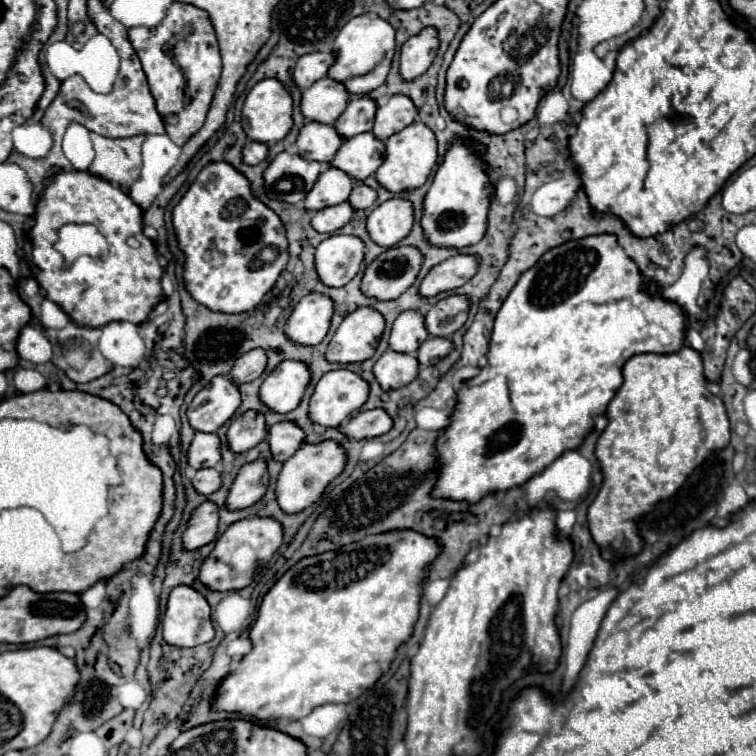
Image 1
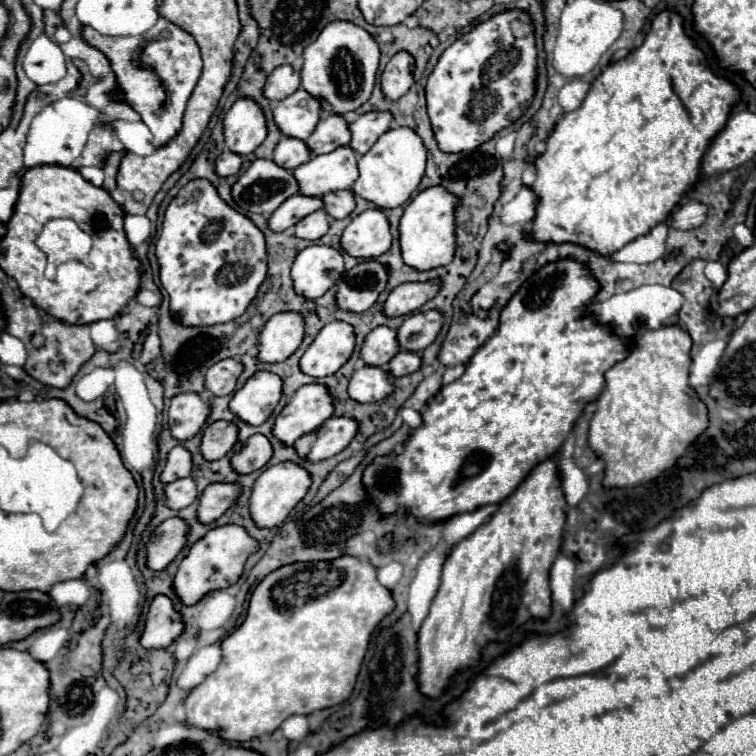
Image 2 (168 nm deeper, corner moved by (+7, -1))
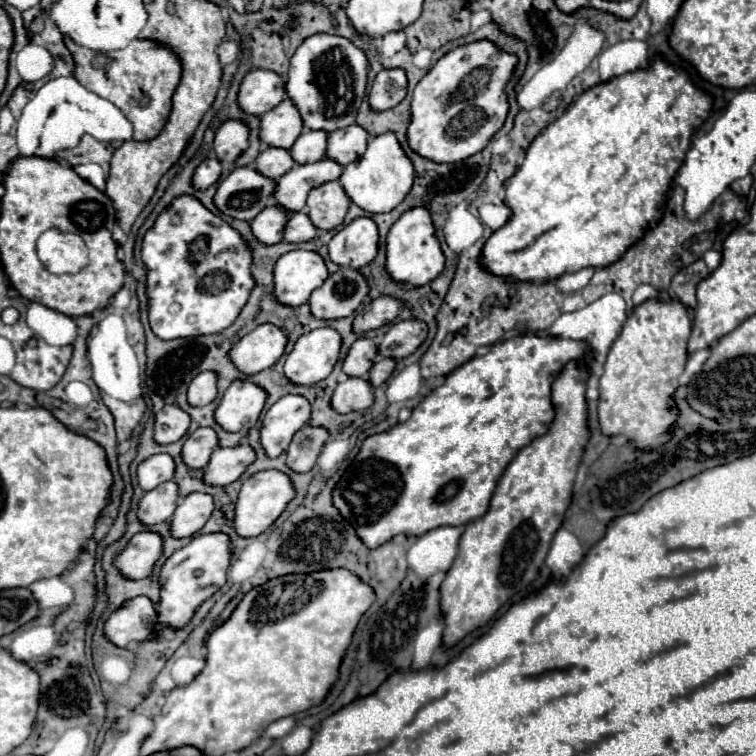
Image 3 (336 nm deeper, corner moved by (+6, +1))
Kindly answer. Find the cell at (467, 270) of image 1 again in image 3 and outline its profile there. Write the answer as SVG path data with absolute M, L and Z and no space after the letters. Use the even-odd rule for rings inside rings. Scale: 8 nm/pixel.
M379 296L377 300L371 300L353 320L353 332L355 334L363 334L363 332L369 332L373 328L379 328L379 326L385 326L385 324L391 324L399 310L403 308L403 304L391 296Z

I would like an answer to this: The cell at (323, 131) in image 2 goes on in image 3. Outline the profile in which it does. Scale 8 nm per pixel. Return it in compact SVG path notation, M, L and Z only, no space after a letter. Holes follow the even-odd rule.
M303 130L295 144L289 148L291 158L297 164L319 162L323 158L323 148L327 148L327 134L325 132L307 132Z

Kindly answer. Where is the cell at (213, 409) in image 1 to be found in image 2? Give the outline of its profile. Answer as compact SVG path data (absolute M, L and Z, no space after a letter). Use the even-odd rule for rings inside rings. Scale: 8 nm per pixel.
M196 392L178 394L172 398L170 404L170 430L172 436L180 442L190 440L200 432L200 428L206 424L212 408L208 402L202 400Z

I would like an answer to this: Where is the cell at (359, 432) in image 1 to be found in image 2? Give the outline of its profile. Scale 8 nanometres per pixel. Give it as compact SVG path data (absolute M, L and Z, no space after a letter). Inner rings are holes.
M332 416L318 430L298 438L298 442L294 442L294 448L300 456L318 462L342 452L358 434L358 430L360 430L358 420Z

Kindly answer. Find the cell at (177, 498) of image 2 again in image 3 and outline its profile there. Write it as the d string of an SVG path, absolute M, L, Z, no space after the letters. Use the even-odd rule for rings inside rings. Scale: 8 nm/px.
M173 480L163 482L155 490L143 494L143 498L137 506L137 520L147 526L169 520L175 512L177 500L179 500L177 484Z

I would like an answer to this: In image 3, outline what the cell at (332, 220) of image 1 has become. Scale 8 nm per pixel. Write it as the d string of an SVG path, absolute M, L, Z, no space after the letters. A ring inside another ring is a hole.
M297 212L285 224L285 232L283 232L285 242L301 244L301 242L313 240L315 236L317 236L317 228L311 224L311 220L307 220L305 212Z

